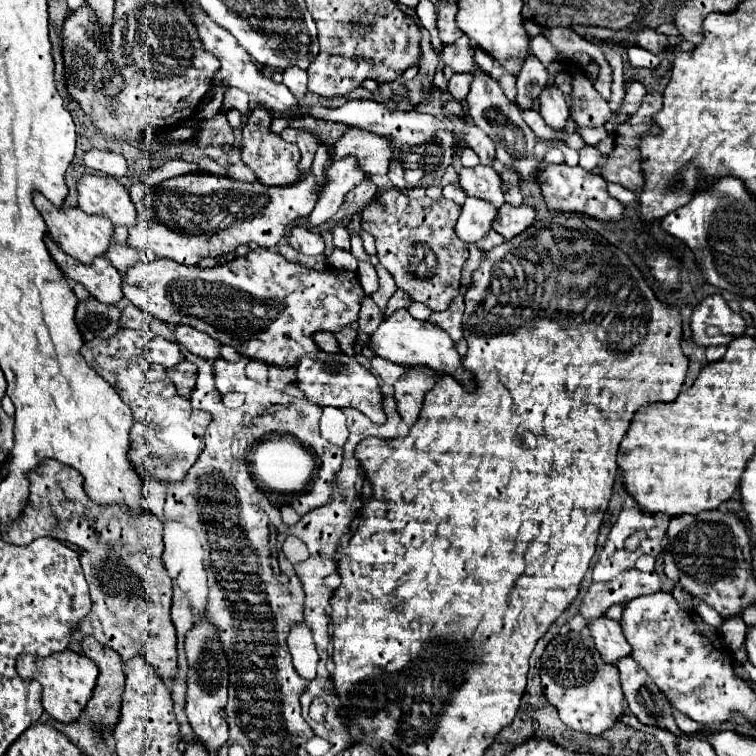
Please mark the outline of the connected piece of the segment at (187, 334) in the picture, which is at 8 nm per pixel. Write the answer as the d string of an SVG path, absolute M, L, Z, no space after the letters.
M176 325L174 327L176 341L184 345L190 353L204 357L204 359L218 359L220 357L220 343L206 333L200 333L198 329L192 329L190 325Z

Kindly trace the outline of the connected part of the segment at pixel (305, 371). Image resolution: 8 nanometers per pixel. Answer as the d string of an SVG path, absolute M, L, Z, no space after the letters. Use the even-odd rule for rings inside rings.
M320 349L320 357L302 357L296 367L296 385L304 393L308 401L314 405L332 405L332 407L352 407L360 413L368 415L374 423L386 423L386 415L382 411L382 393L378 387L378 379L362 367L354 357L348 357L344 351L326 353Z

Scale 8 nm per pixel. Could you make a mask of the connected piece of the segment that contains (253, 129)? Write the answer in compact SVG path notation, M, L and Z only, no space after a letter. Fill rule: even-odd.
M256 115L256 117L248 117L242 133L244 133L244 141L242 141L242 161L256 173L258 181L264 185L290 185L296 183L300 179L300 171L296 169L298 161L300 161L300 151L296 143L286 143L282 137L270 133L270 121L272 115Z

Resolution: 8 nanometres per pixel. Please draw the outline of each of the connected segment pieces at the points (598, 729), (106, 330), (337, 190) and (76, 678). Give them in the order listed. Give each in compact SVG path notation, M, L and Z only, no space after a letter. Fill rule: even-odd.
M588 631L556 635L544 649L540 677L542 693L558 709L562 723L574 731L600 735L624 713L624 693L620 689L618 669L600 659Z
M96 297L78 303L76 323L84 341L88 343L96 337L112 337L120 329L120 313L122 309L118 305L104 305L96 301Z
M346 157L346 159L336 161L328 169L328 177L330 177L330 181L324 187L320 201L316 203L314 211L308 217L310 227L318 227L318 225L326 223L328 219L332 219L336 215L336 211L340 209L344 195L364 179L364 173L360 169L356 169L354 157Z
M70 649L62 651L62 653L54 653L48 657L38 657L38 655L20 655L18 657L18 665L16 665L18 673L28 675L24 679L36 679L42 685L42 705L44 711L60 721L78 721L78 717L82 715L92 689L96 685L96 677L98 677L98 667L84 655L74 653Z

